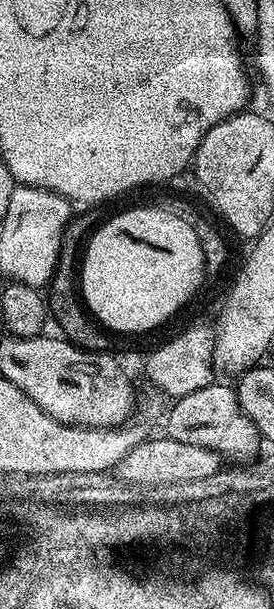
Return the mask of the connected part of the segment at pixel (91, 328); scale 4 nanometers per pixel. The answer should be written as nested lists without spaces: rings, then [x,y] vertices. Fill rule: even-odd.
[[[86,208],[83,214],[75,213],[66,225],[66,230],[62,233],[62,243],[60,244],[60,256],[54,269],[54,277],[48,283],[48,310],[58,321],[61,337],[70,342],[73,346],[78,346],[82,350],[91,352],[106,352],[111,348],[107,331],[87,311],[80,301],[79,291],[76,283],[80,278],[80,247],[87,241],[88,235],[99,225],[97,209]],[[50,290],[50,294],[49,294]]]

